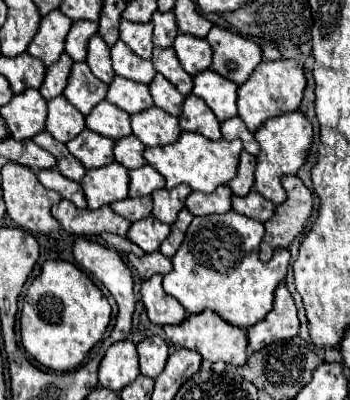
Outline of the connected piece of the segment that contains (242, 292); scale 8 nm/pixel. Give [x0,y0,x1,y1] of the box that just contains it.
[163,210,289,328]

